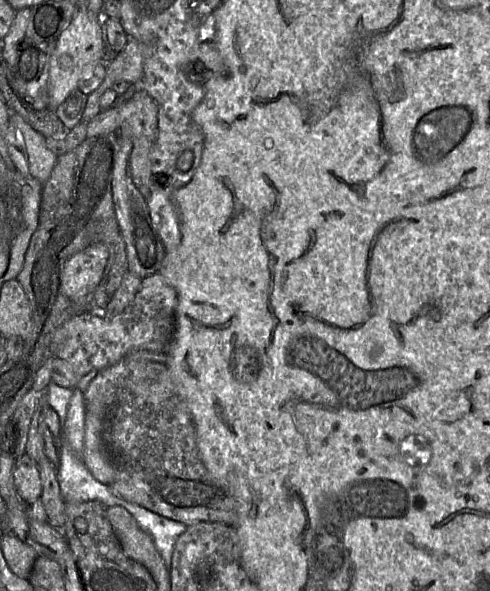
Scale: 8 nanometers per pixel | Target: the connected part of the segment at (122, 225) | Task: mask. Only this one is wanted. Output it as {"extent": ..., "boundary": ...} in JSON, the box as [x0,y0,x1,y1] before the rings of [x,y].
{"extent":[112,134,166,278],"boundary":[[[125,134],[119,136],[119,151],[113,170],[112,193],[119,230],[126,246],[127,269],[131,273],[144,278],[159,272],[166,250],[151,219],[147,201],[132,180],[130,168],[132,148],[133,142],[129,136]]]}

